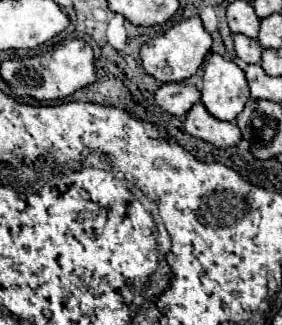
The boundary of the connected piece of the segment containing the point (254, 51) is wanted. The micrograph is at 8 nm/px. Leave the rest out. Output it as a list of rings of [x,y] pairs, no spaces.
[[[234,35],[234,51],[244,63],[260,63],[262,47],[258,45],[256,39],[250,39],[244,35]]]

